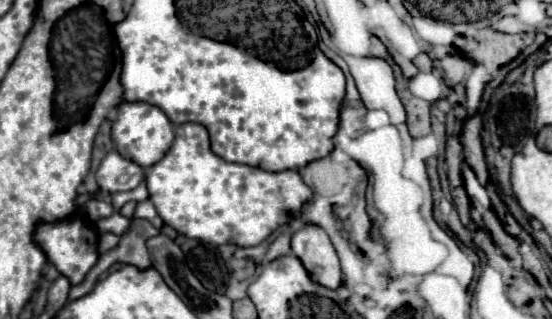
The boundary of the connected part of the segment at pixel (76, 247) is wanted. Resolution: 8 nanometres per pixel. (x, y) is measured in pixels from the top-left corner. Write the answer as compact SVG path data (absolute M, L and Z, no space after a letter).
M77 208L77 214L57 222L39 222L33 232L33 242L45 252L47 260L71 282L81 284L87 272L97 264L99 258L99 232L95 224L87 218L83 208Z

